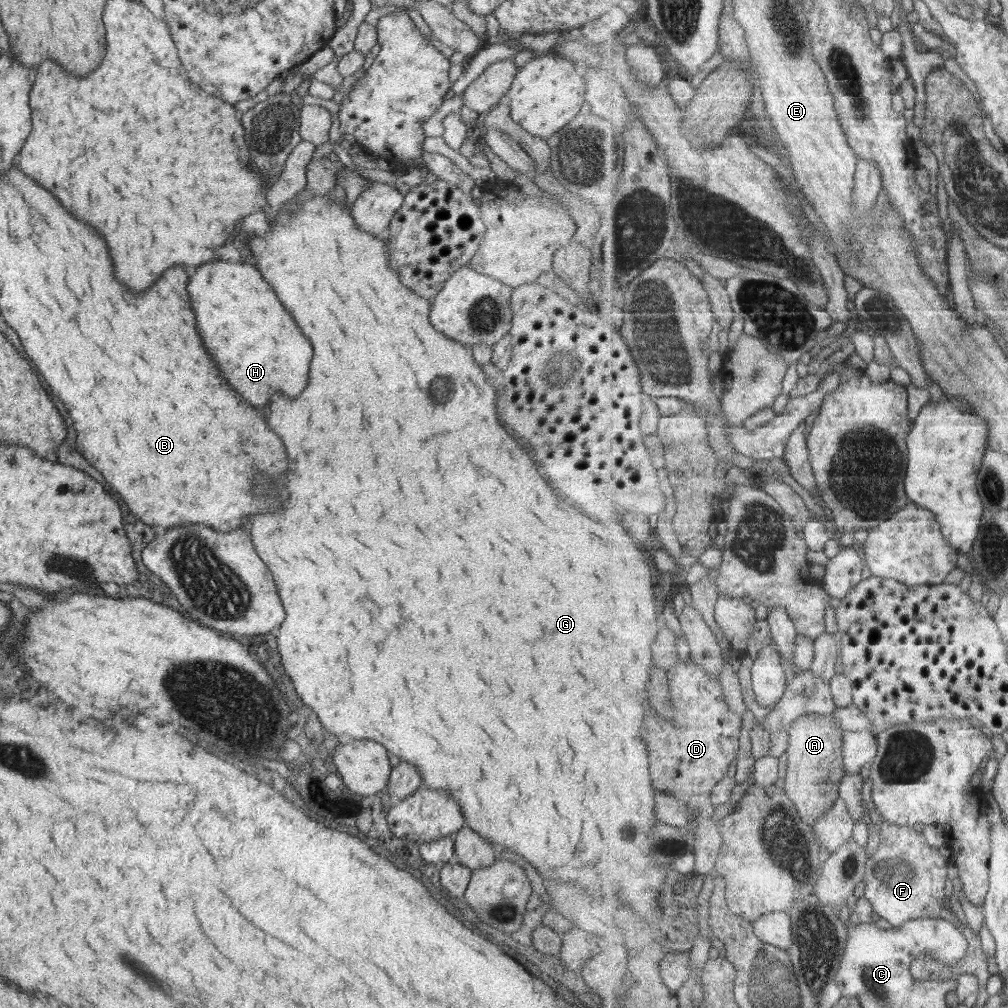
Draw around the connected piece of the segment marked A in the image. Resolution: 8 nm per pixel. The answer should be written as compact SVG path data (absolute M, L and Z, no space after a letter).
M810 713L800 716L798 720L792 721L788 727L790 732L790 750L786 752L787 771L786 777L782 780L782 785L786 790L786 794L794 799L798 805L802 816L806 822L816 827L820 819L829 813L841 798L841 784L843 778L848 774L845 763L844 741L847 730L844 730L838 723L837 718L833 714Z

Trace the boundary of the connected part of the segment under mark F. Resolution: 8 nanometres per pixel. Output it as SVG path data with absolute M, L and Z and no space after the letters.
M892 823L878 851L869 859L865 896L874 903L877 913L894 926L942 916L942 910L953 905L948 899L950 865L951 858L946 858L940 848L930 846L922 827Z

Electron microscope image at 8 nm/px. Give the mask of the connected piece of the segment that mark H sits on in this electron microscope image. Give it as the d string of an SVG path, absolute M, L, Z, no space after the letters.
M224 261L198 266L188 282L196 328L206 350L234 392L252 406L266 406L272 392L298 396L308 384L312 360L312 344L262 278L250 261Z

